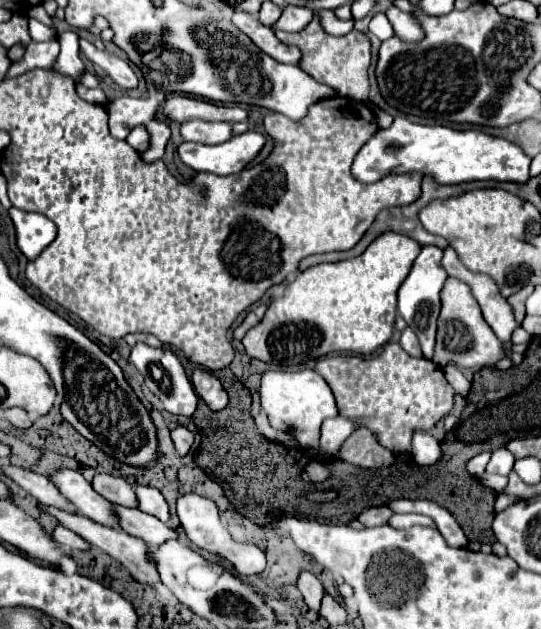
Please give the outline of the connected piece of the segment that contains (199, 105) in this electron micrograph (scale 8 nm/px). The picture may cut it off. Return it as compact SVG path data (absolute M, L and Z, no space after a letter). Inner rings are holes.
M169 96L163 106L163 114L169 122L187 122L187 120L215 120L215 122L243 122L247 120L247 112L239 106L223 106L213 104L199 98L187 96Z

